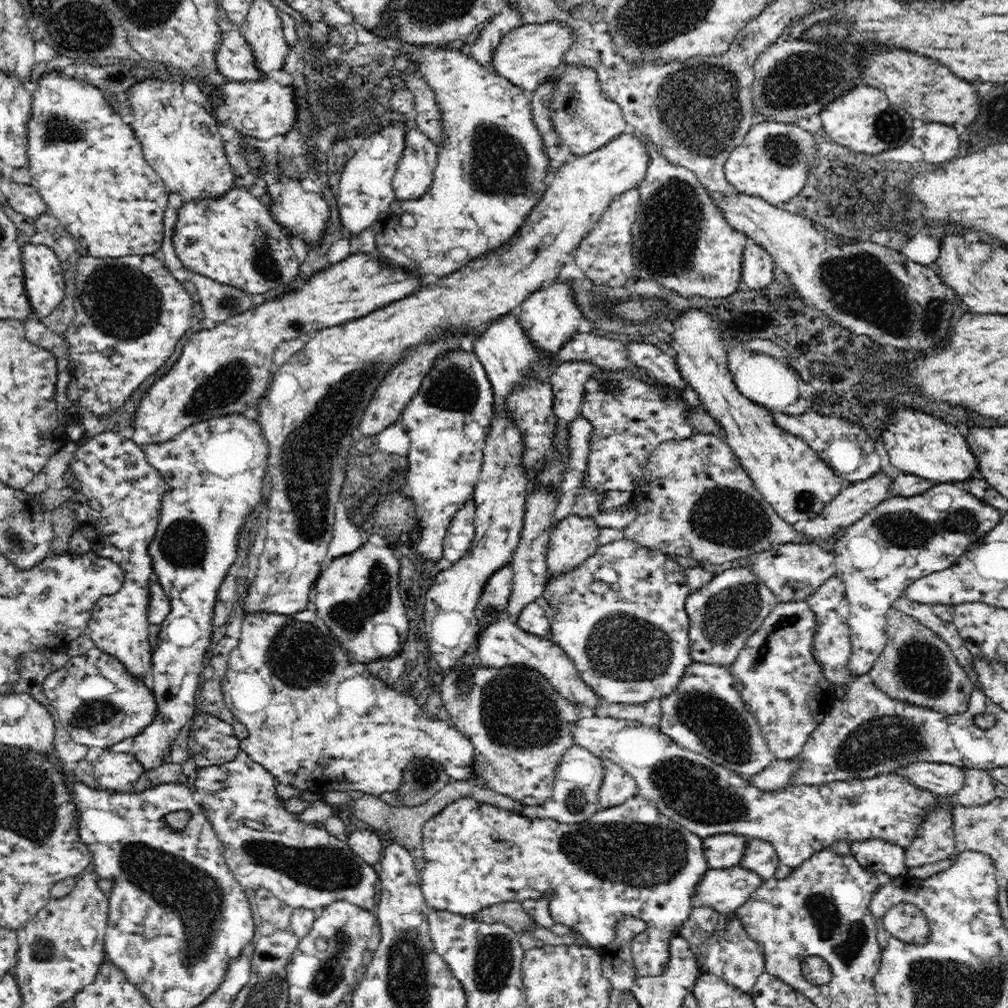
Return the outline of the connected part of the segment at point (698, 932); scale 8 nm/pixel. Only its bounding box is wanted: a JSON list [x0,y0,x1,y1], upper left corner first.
[681,903,767,993]

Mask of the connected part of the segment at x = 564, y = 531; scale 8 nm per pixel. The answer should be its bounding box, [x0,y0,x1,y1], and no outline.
[545,517,599,584]

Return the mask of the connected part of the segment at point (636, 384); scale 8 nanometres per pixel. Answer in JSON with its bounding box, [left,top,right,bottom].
[580,372,693,492]

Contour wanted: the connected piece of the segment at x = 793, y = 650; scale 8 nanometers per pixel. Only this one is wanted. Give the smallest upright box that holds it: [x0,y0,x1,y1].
[728,601,836,759]

